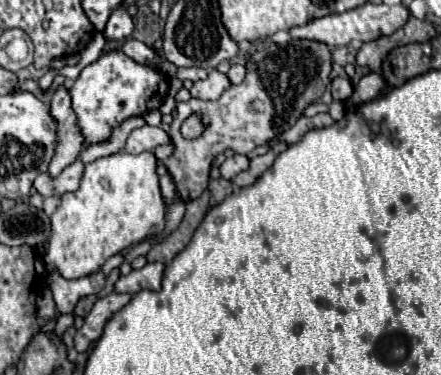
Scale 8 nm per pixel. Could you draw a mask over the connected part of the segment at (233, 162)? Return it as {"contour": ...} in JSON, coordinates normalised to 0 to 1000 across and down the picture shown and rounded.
{"contour":[[[528,413],[528,419],[515,419],[510,435],[501,440],[501,472],[506,477],[528,477],[537,461],[556,456],[565,445],[565,424],[556,413]]]}

